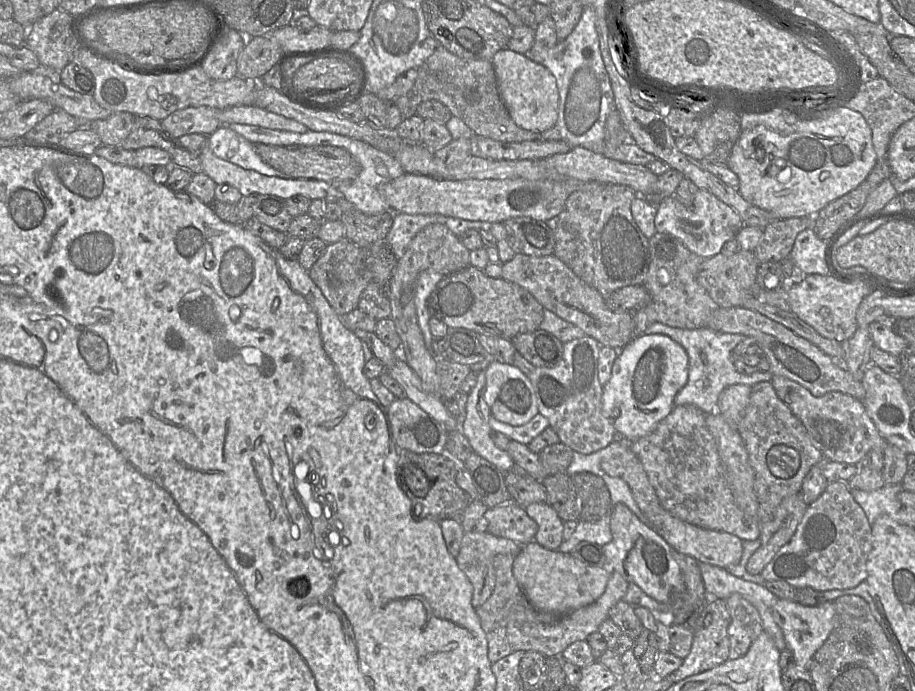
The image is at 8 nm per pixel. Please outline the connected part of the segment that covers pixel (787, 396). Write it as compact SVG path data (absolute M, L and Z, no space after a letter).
M773 375L770 382L777 396L803 423L813 444L826 460L859 466L863 457L871 449L884 450L888 444L869 417L863 401L839 391L814 396L801 384L784 376Z

